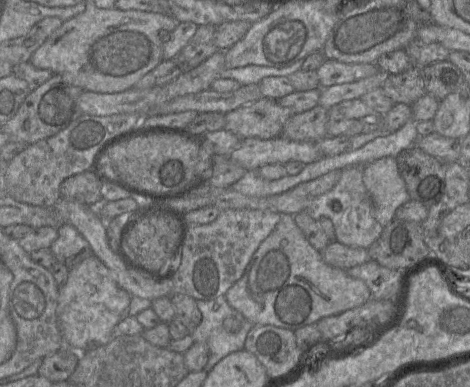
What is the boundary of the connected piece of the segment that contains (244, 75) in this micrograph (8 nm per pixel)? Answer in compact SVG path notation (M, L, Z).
M306 57L298 60L294 64L283 67L283 68L274 68L267 66L259 65L247 65L244 67L224 69L219 77L220 78L229 78L236 80L241 86L249 84L259 84L259 82L265 77L271 76L285 76L295 73L301 69L302 64L304 63Z

